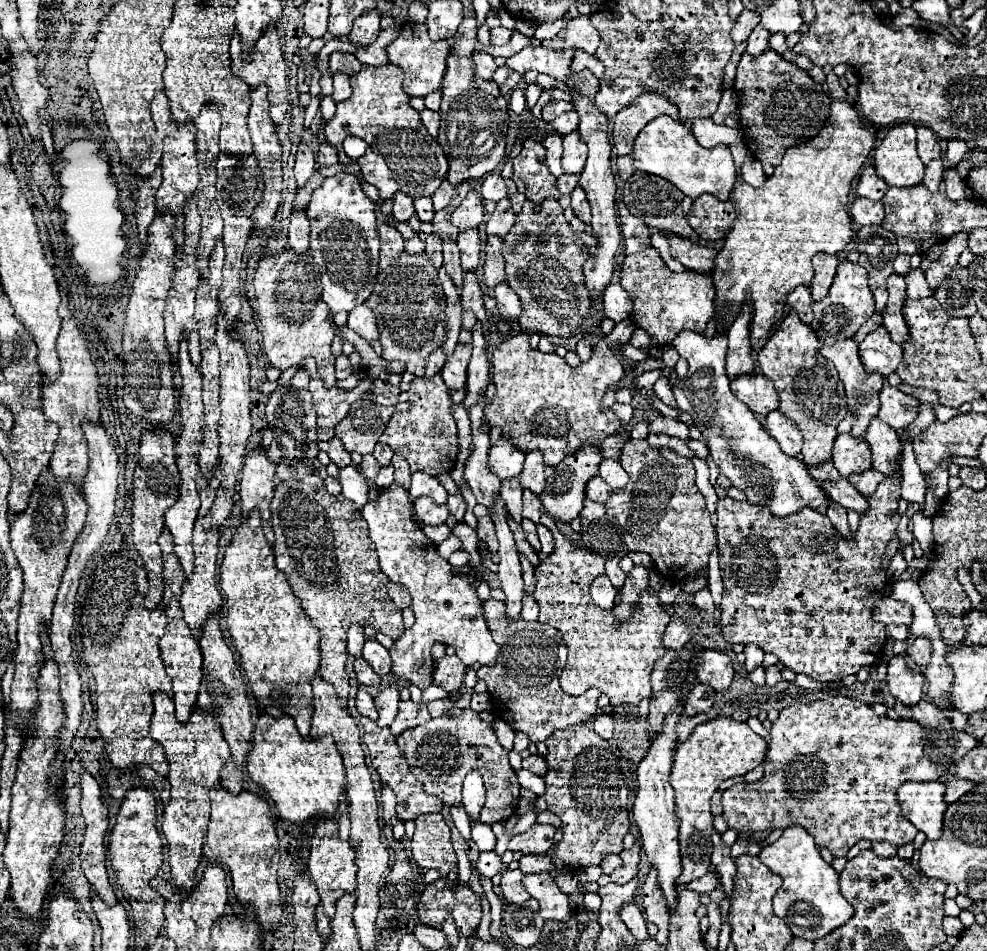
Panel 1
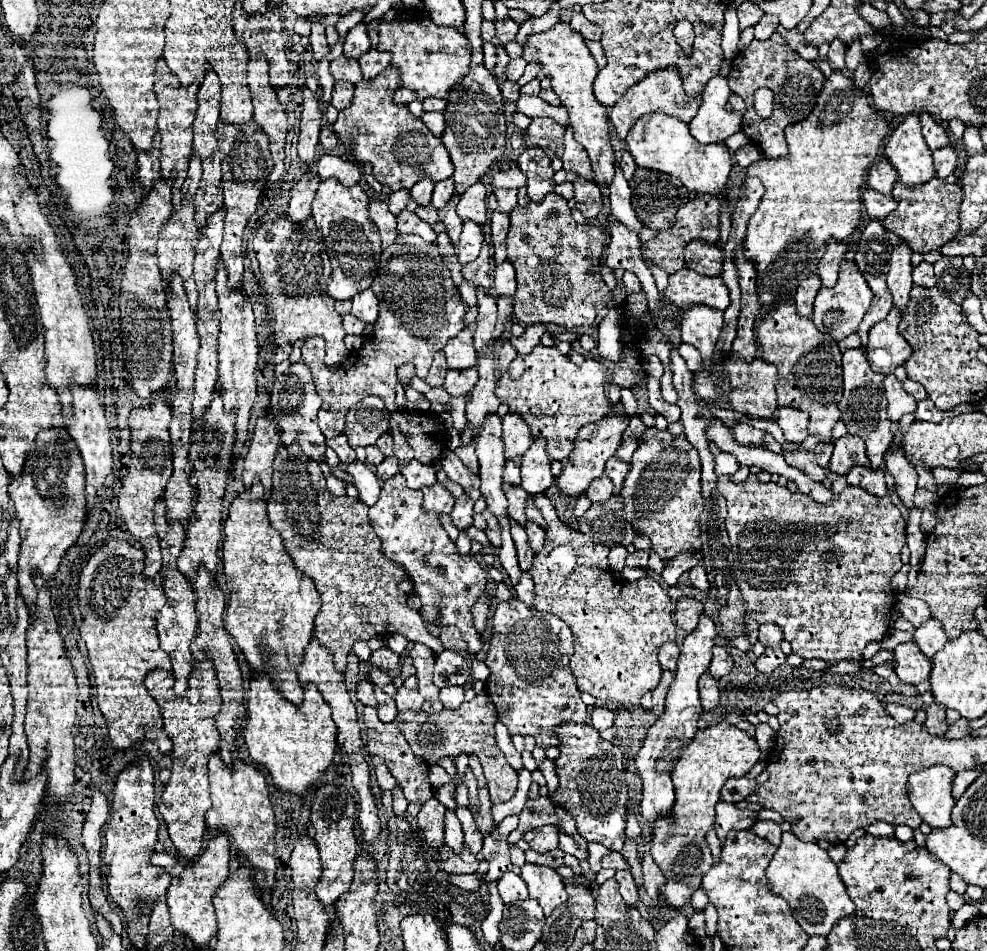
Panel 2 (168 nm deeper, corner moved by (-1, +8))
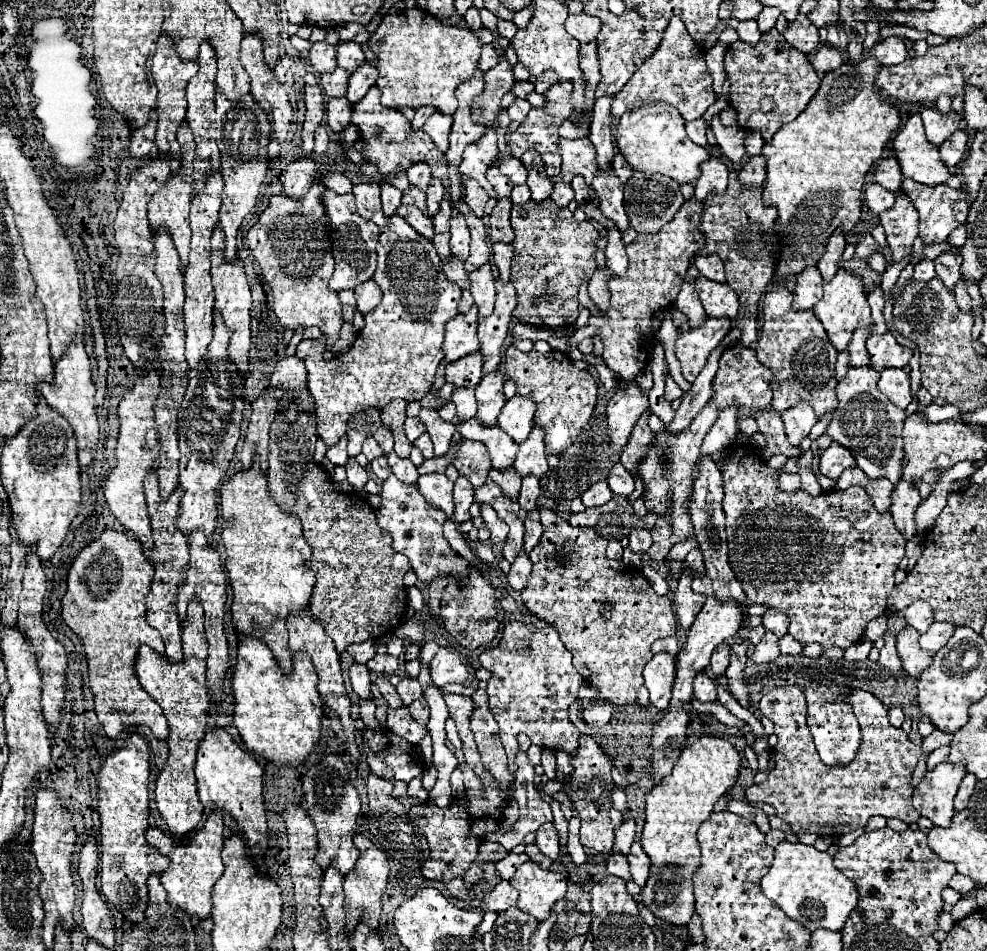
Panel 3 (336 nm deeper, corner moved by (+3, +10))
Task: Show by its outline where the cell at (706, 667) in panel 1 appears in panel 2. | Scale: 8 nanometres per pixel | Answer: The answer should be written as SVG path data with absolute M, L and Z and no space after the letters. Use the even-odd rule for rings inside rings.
M714 646L714 656L712 656L712 662L710 662L708 674L718 680L718 678L730 674L732 666L734 666L734 660L732 660L732 656L726 652L726 648Z

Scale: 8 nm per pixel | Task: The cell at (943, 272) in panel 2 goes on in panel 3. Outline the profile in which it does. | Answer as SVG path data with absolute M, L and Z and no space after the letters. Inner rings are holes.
M944 252L934 262L936 262L936 276L944 282L944 286L948 290L952 290L956 286L956 282L962 278L962 272L960 272L962 258L960 258L960 254Z

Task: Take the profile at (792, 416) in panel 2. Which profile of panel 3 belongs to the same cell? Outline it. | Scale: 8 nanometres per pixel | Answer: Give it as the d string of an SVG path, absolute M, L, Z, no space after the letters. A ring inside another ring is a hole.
M798 404L794 408L788 408L782 412L784 428L786 428L786 438L792 446L800 446L800 442L810 434L812 426L816 424L816 414L812 406L808 404Z

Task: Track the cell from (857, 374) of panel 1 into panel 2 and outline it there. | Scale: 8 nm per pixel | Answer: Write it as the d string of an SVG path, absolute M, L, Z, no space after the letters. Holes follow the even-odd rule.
M846 350L842 354L842 366L844 366L844 396L838 404L838 410L842 412L842 422L848 428L848 434L856 434L866 444L866 456L870 468L880 468L884 464L884 456L894 442L892 432L892 420L886 414L886 394L882 390L884 374L878 374L870 368L866 354L858 350Z

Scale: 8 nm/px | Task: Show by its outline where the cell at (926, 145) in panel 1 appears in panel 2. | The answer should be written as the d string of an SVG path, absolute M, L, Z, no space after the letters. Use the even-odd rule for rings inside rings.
M926 112L920 114L920 120L922 120L922 134L924 134L924 140L930 146L930 150L944 148L950 142L948 130L942 124L938 124L930 114L926 114Z

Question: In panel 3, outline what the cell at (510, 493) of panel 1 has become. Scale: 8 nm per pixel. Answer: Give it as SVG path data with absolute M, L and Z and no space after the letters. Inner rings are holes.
M466 420L466 422L458 424L458 430L464 438L472 440L472 436L476 436L476 440L486 444L490 458L492 458L492 468L508 470L514 464L514 458L518 454L518 446L498 426L494 426L494 430L486 430L484 426L478 426L478 422Z

